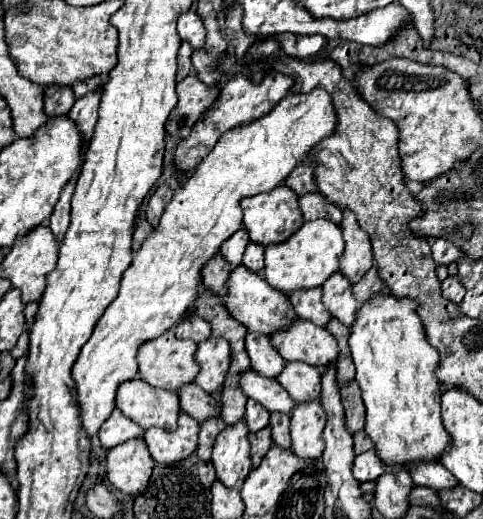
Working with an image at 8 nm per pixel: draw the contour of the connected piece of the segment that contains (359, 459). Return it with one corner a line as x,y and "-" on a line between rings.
368,450
368,452
362,452
354,458
354,464
352,464
352,474
356,480
364,482
364,480
376,480
378,472
382,472
382,460
378,458
376,450

